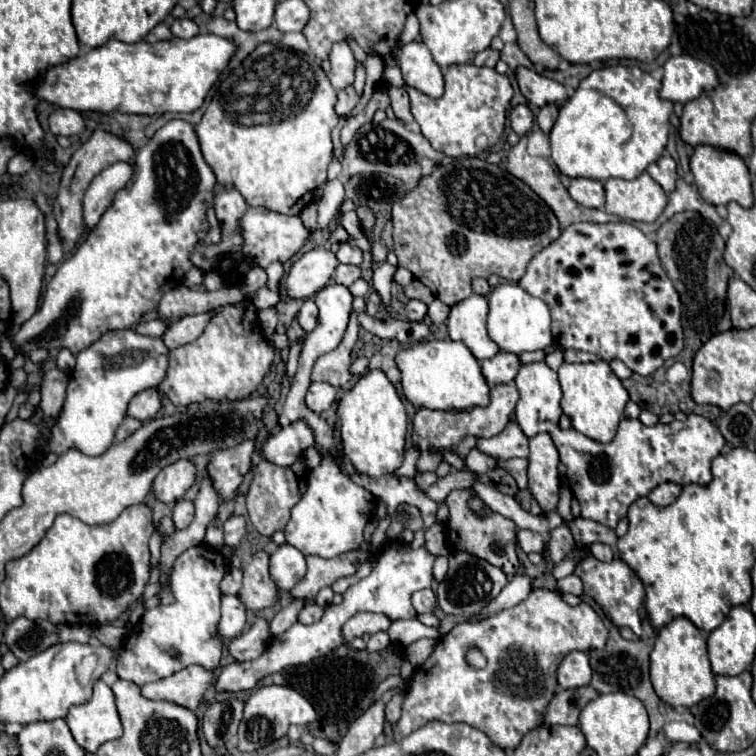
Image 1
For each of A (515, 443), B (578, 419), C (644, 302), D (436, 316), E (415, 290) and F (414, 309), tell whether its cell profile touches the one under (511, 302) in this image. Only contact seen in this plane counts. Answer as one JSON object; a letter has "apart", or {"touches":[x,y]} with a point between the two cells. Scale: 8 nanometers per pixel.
{"A":"apart","B":"apart","C":{"touches":[546,306]},"D":"apart","E":"apart","F":"apart"}

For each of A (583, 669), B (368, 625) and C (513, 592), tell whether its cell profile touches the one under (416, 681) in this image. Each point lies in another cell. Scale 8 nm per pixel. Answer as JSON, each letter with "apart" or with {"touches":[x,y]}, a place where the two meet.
{"A":{"touches":[570,652]},"B":"apart","C":{"touches":[506,608]}}

